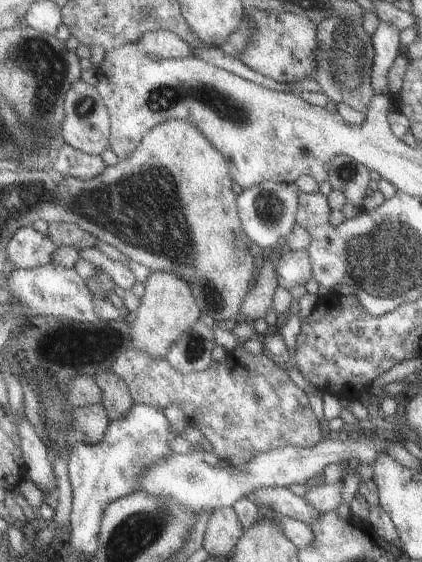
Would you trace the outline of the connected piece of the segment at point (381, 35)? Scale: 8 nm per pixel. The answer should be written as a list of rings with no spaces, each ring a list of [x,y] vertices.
[[[379,21],[370,42],[373,48],[373,64],[369,70],[369,83],[374,94],[386,94],[387,71],[398,55],[400,31]]]

